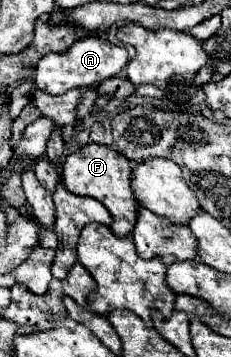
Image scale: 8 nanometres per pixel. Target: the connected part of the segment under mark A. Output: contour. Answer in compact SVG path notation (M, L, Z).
M88 35L82 39L76 39L72 47L64 53L50 53L42 57L36 65L36 87L42 91L48 91L52 95L64 93L74 87L88 87L92 83L100 83L104 79L110 79L118 75L128 63L128 53L124 47L118 47L106 39L100 39L96 35Z

